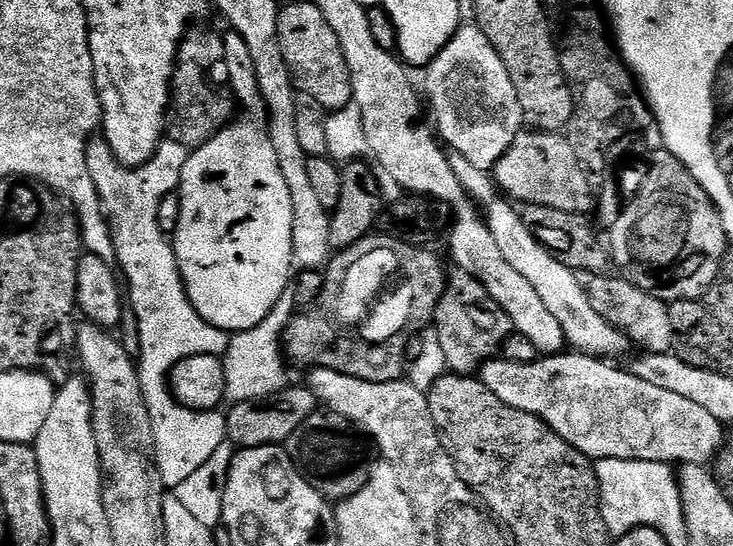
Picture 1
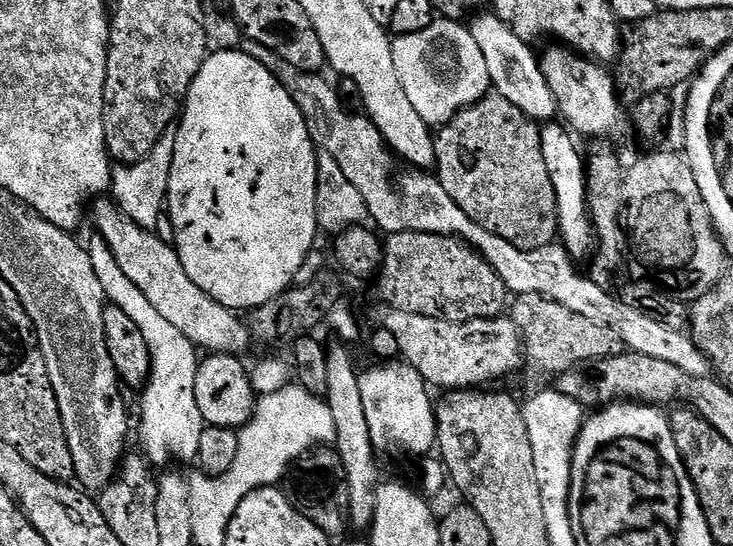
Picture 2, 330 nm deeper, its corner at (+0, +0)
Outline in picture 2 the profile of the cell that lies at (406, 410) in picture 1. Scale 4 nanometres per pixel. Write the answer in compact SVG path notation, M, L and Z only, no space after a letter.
M100 198L91 205L90 220L96 223L99 239L108 244L114 254L118 268L142 294L146 294L150 306L167 318L181 334L186 334L197 349L208 354L244 354L250 341L248 325L232 309L214 302L186 274L186 266L182 266L180 255L175 247L168 244L155 231L138 226L127 214L116 205L111 198Z

